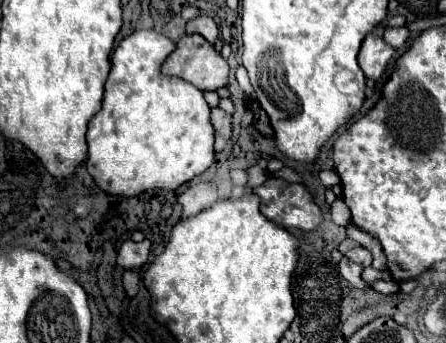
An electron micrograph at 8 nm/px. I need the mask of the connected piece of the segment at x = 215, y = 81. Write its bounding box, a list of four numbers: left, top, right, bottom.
[162,36,230,90]

